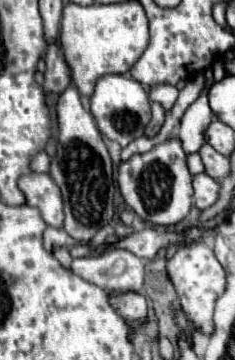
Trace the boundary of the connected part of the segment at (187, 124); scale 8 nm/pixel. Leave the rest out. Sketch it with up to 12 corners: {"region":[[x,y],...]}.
{"region":[[211,67],[204,72],[206,86],[180,120],[178,140],[186,154],[204,142],[212,120],[208,88],[214,84]]}

